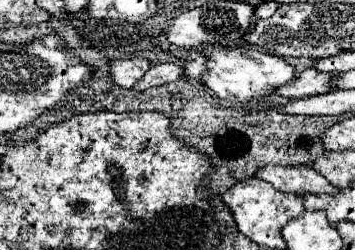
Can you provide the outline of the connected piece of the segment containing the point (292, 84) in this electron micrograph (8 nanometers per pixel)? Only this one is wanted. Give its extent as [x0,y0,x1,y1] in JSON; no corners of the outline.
[275,67,333,99]

